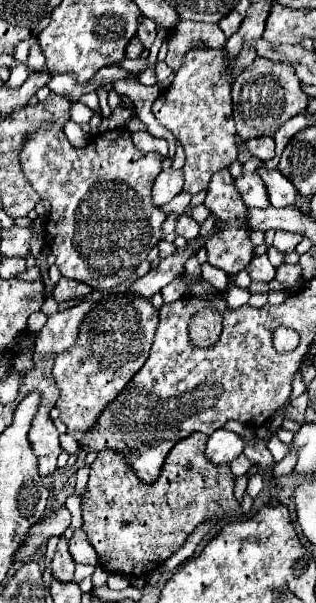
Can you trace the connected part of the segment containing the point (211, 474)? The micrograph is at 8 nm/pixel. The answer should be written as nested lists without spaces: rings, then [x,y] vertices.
[[[190,434],[190,438],[178,442],[178,446],[170,450],[170,458],[166,458],[166,466],[162,466],[162,474],[158,482],[154,482],[154,486],[142,486],[142,482],[134,478],[130,466],[122,462],[120,454],[114,454],[112,450],[104,450],[102,454],[98,454],[94,464],[90,466],[88,488],[84,494],[82,530],[86,532],[94,550],[98,552],[98,564],[106,572],[116,572],[128,578],[148,576],[164,560],[168,560],[174,552],[178,552],[184,546],[186,538],[196,530],[196,524],[202,524],[210,518],[234,516],[240,510],[240,504],[234,498],[236,476],[230,472],[228,464],[216,466],[204,458],[206,440],[208,438],[204,434]]]

